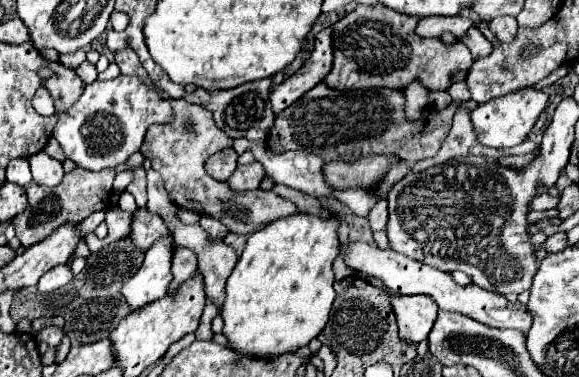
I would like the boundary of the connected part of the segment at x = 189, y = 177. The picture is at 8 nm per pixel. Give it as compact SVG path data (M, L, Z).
M171 98L171 102L173 122L151 126L143 140L141 154L147 156L151 160L151 168L161 174L167 194L179 208L211 216L237 234L251 234L281 216L297 212L293 202L279 198L275 192L261 188L251 192L233 192L227 182L211 178L205 172L205 160L231 146L231 138L215 126L215 120L211 120L211 112L207 108L199 108L199 104L191 104L183 98Z

